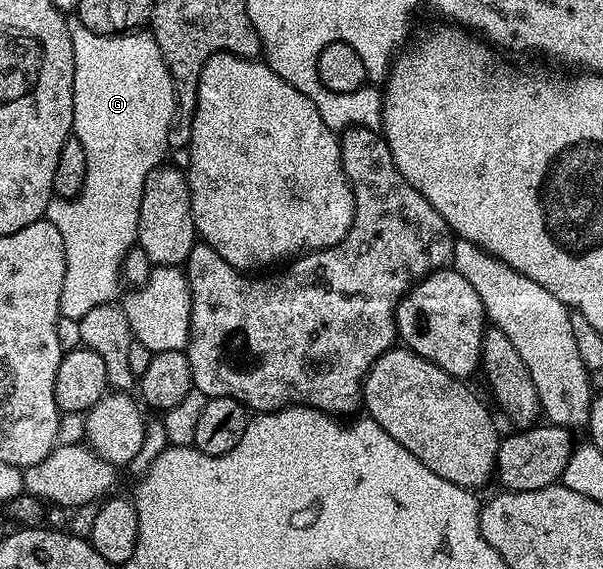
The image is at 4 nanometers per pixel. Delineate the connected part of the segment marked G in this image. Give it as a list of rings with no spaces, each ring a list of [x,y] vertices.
[[[78,21],[73,22],[68,28],[70,41],[74,45],[74,121],[72,130],[74,136],[84,146],[86,157],[85,181],[80,192],[75,198],[67,201],[56,201],[49,206],[46,218],[62,233],[62,245],[66,253],[66,277],[62,281],[62,293],[60,294],[60,313],[65,320],[79,320],[84,314],[95,306],[111,304],[116,298],[115,295],[122,286],[121,267],[124,256],[128,251],[137,246],[136,234],[138,233],[138,209],[142,205],[142,189],[146,185],[146,177],[154,168],[161,166],[165,162],[164,151],[169,150],[168,130],[172,124],[172,118],[176,115],[176,82],[173,81],[168,67],[162,57],[162,49],[158,49],[158,41],[147,30],[137,29],[131,33],[122,35],[99,35],[90,29],[86,29]]]

